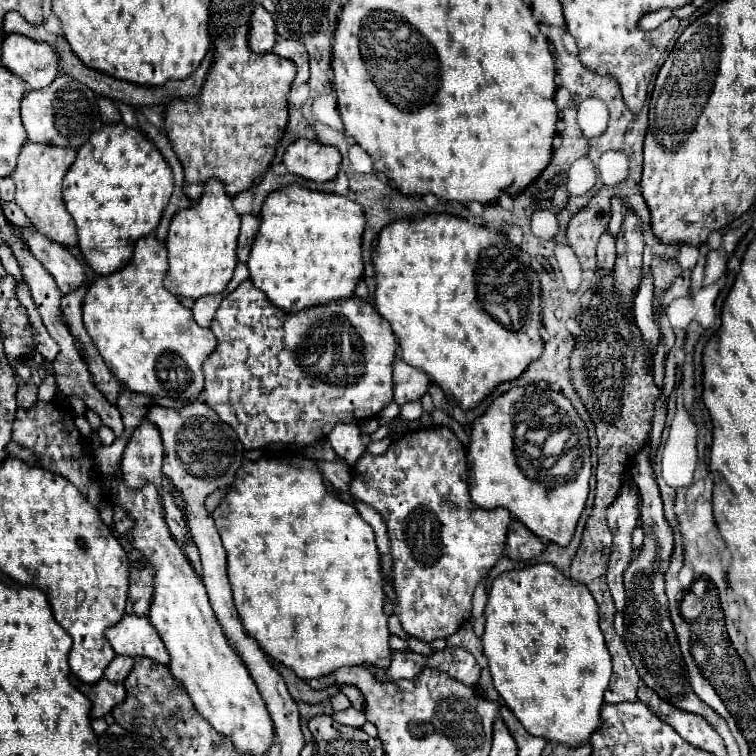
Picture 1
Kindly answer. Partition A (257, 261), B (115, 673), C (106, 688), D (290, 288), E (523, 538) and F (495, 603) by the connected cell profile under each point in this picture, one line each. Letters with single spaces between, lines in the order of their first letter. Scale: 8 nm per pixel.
A D
B
C
E
F

